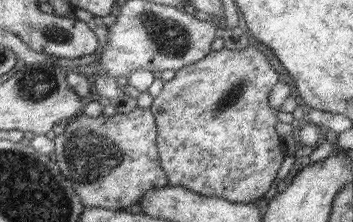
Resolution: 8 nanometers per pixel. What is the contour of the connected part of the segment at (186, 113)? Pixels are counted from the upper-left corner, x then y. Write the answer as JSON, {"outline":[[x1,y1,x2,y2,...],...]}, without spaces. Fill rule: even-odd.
{"outline":[[249,45,240,50,211,50,201,61,183,66,165,82,149,109,156,120,155,142,160,165,168,178,167,185,182,186,195,194,241,204,256,202,271,188,283,164,283,152,281,140,273,128,275,114,267,106,267,92,277,82,277,74,267,62,263,53]]}

